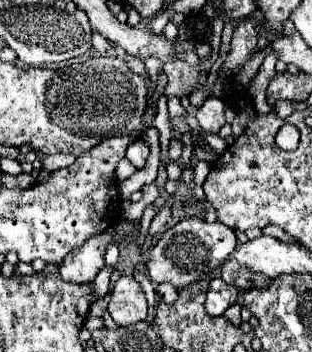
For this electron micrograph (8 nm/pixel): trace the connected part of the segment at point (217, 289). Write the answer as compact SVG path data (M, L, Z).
M221 278L211 280L211 286L207 290L207 300L205 300L205 310L211 316L221 316L229 306L233 306L239 298L239 290L235 286L225 284Z

